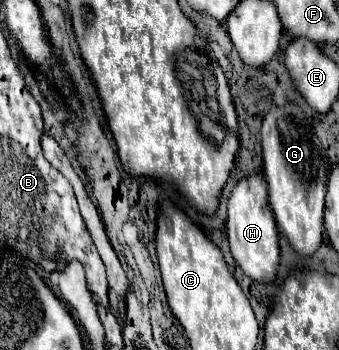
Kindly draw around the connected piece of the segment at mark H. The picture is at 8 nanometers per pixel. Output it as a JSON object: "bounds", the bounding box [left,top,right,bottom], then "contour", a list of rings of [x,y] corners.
{"bounds":[226,173,280,281],"contour":[[[250,173],[234,185],[228,197],[226,233],[232,257],[246,275],[250,275],[256,281],[272,281],[276,277],[276,267],[280,261],[278,229],[276,221],[272,221],[272,211],[268,209],[268,185],[264,185],[262,173]]]}

